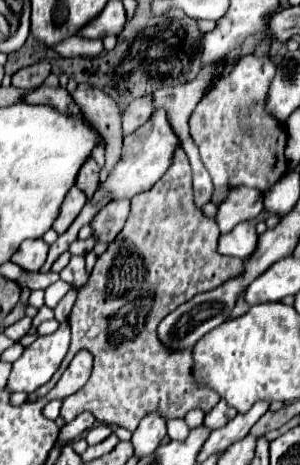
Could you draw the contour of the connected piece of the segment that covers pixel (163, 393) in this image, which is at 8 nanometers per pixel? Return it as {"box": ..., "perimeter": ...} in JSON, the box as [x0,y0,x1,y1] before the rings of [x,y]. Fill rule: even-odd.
{"box":[27,146,243,432],"perimeter":[[[177,146],[173,154],[173,162],[169,170],[161,176],[161,180],[157,180],[151,190],[141,192],[131,200],[131,214],[127,218],[127,224],[117,234],[117,238],[109,242],[107,250],[97,258],[89,282],[85,284],[85,288],[79,290],[77,302],[69,314],[71,346],[69,352],[65,354],[65,360],[61,362],[61,366],[51,380],[45,386],[31,392],[27,400],[43,398],[56,385],[65,366],[71,362],[73,354],[79,348],[89,348],[95,358],[91,378],[79,392],[63,400],[61,406],[63,420],[73,420],[77,414],[89,410],[95,414],[99,422],[115,424],[133,432],[141,422],[141,418],[147,416],[149,412],[157,412],[165,420],[183,418],[193,408],[201,408],[203,412],[209,412],[219,402],[217,392],[203,386],[195,386],[191,376],[191,368],[193,368],[191,348],[181,352],[169,352],[157,338],[157,324],[179,304],[191,300],[199,292],[207,292],[223,284],[227,278],[237,276],[243,270],[241,260],[233,260],[231,256],[221,256],[217,252],[217,240],[219,240],[219,228],[215,218],[207,218],[193,202],[189,160],[185,156],[185,150]]]}

